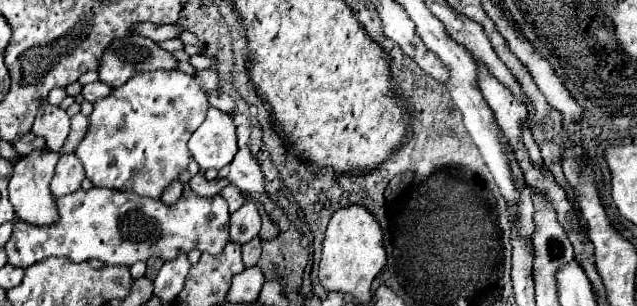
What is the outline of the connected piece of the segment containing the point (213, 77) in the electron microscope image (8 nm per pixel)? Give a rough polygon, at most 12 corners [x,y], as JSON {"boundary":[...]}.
{"boundary":[[213,68],[197,70],[197,82],[205,92],[217,88],[217,72]]}

